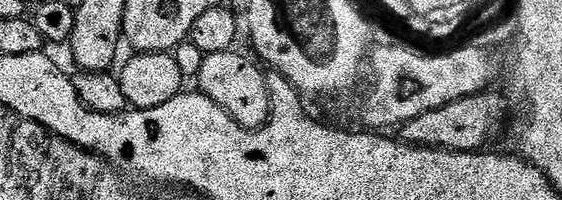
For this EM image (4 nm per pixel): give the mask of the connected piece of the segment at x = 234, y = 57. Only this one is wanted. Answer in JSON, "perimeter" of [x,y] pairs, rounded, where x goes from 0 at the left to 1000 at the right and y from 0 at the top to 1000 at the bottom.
{"perimeter":[[[415,245],[361,280],[354,300],[356,360],[351,365],[349,395],[356,410],[354,470],[386,515],[406,580],[423,605],[423,625],[459,655],[482,600],[486,550],[472,340],[447,270],[443,275],[432,275],[427,245]]]}

